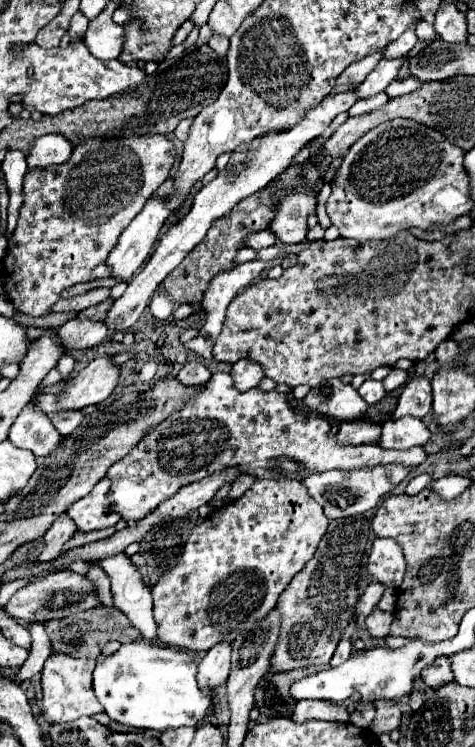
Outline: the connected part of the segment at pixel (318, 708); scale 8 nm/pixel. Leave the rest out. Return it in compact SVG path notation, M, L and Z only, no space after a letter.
M301 700L297 702L293 714L293 722L305 722L305 720L335 720L335 722L349 722L349 712L343 706L329 704L325 700Z

